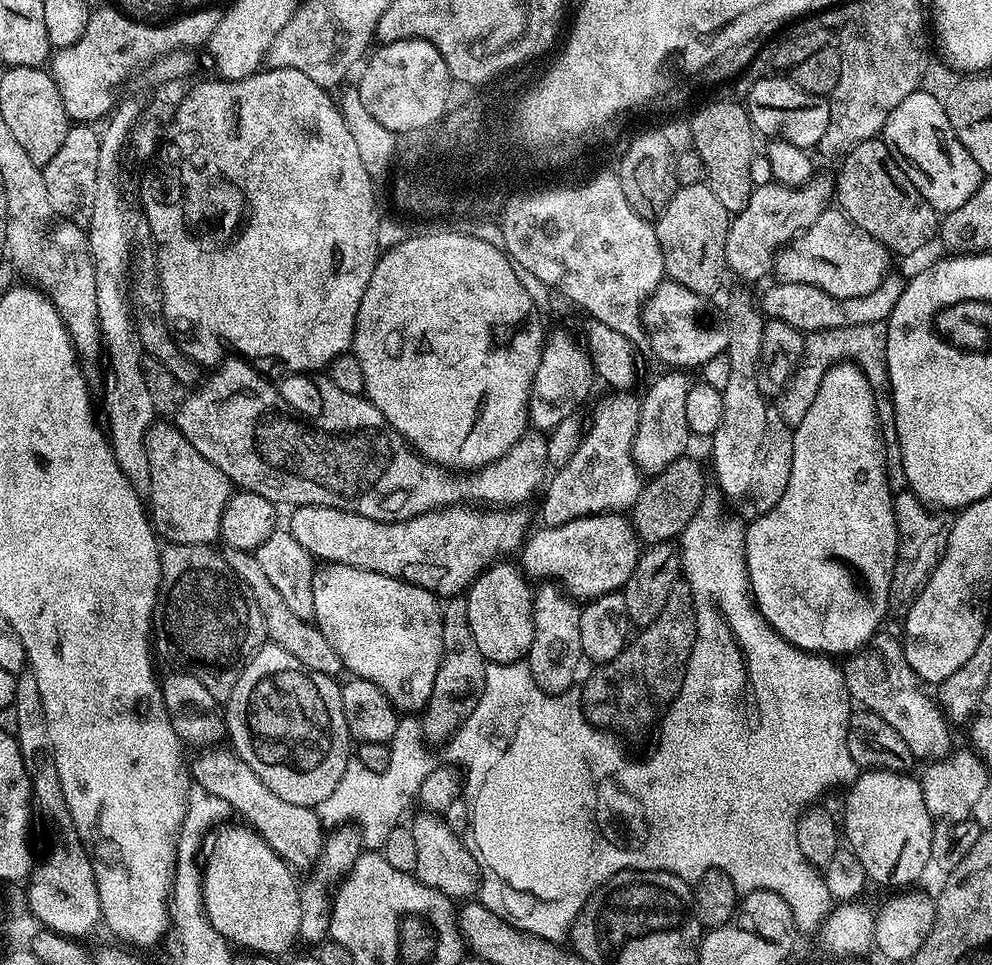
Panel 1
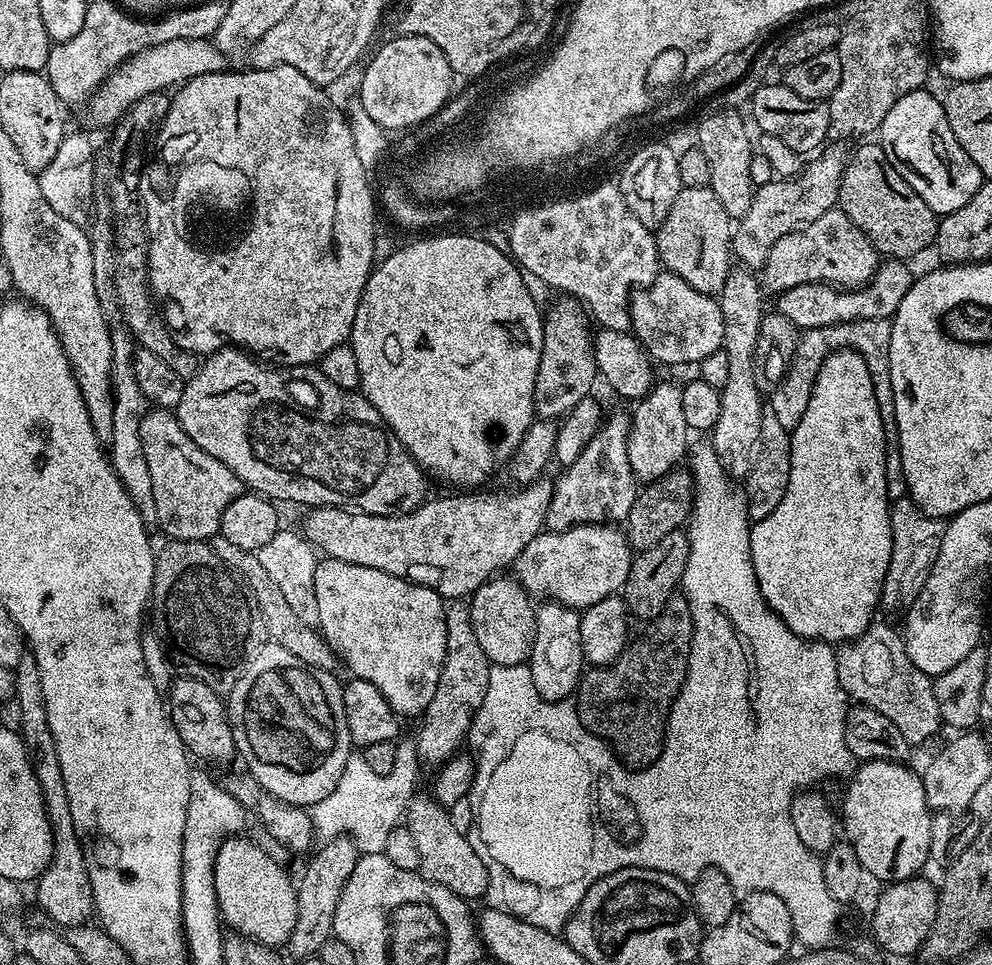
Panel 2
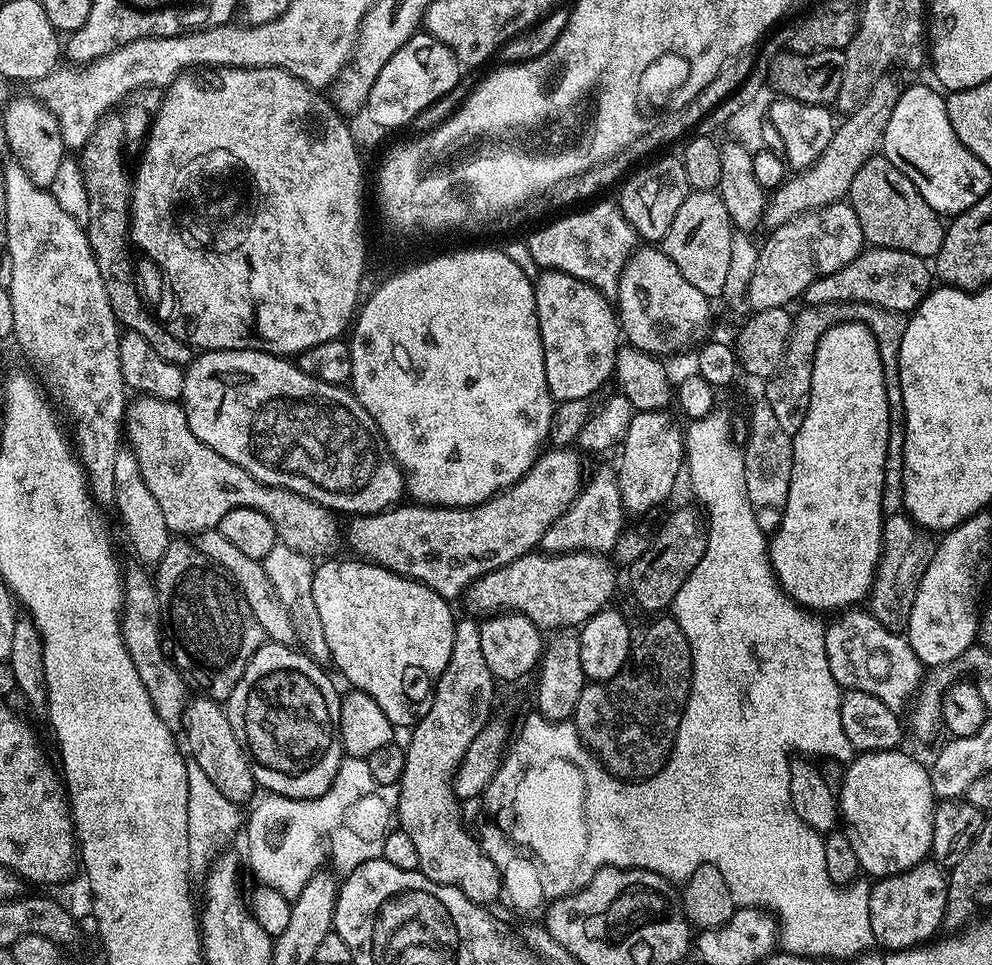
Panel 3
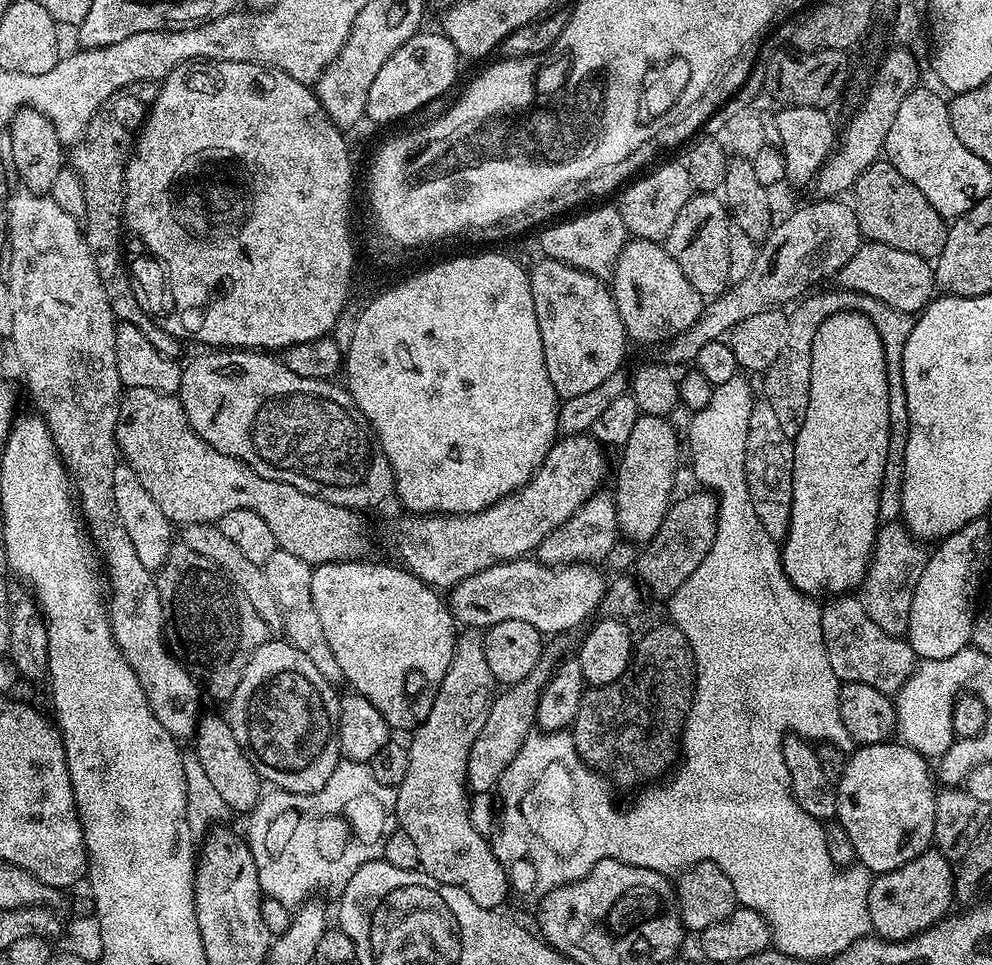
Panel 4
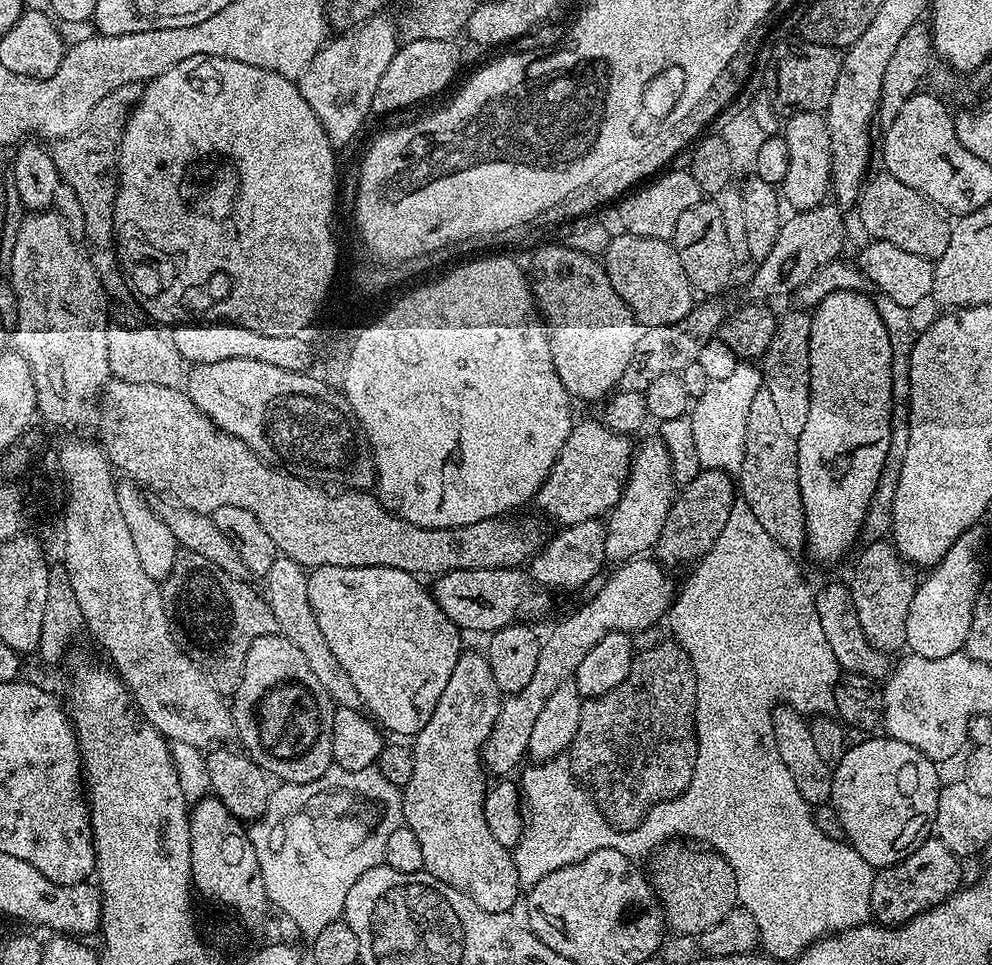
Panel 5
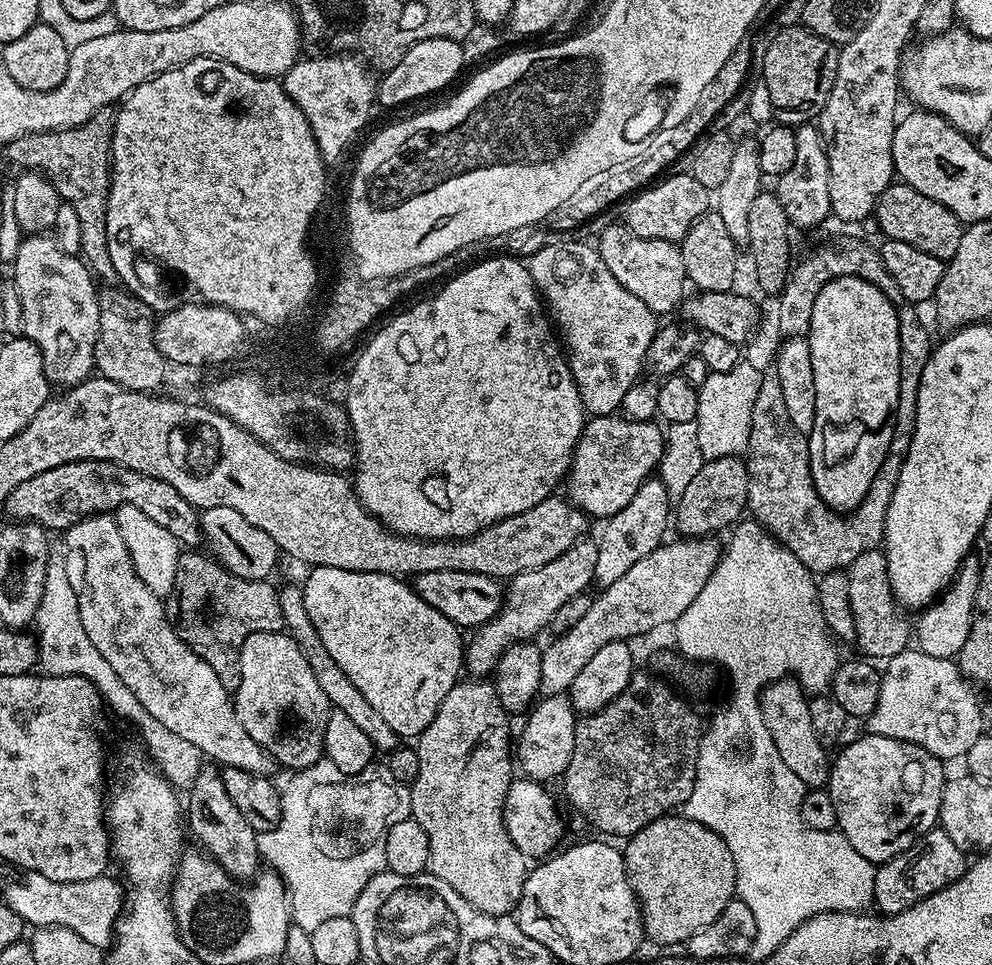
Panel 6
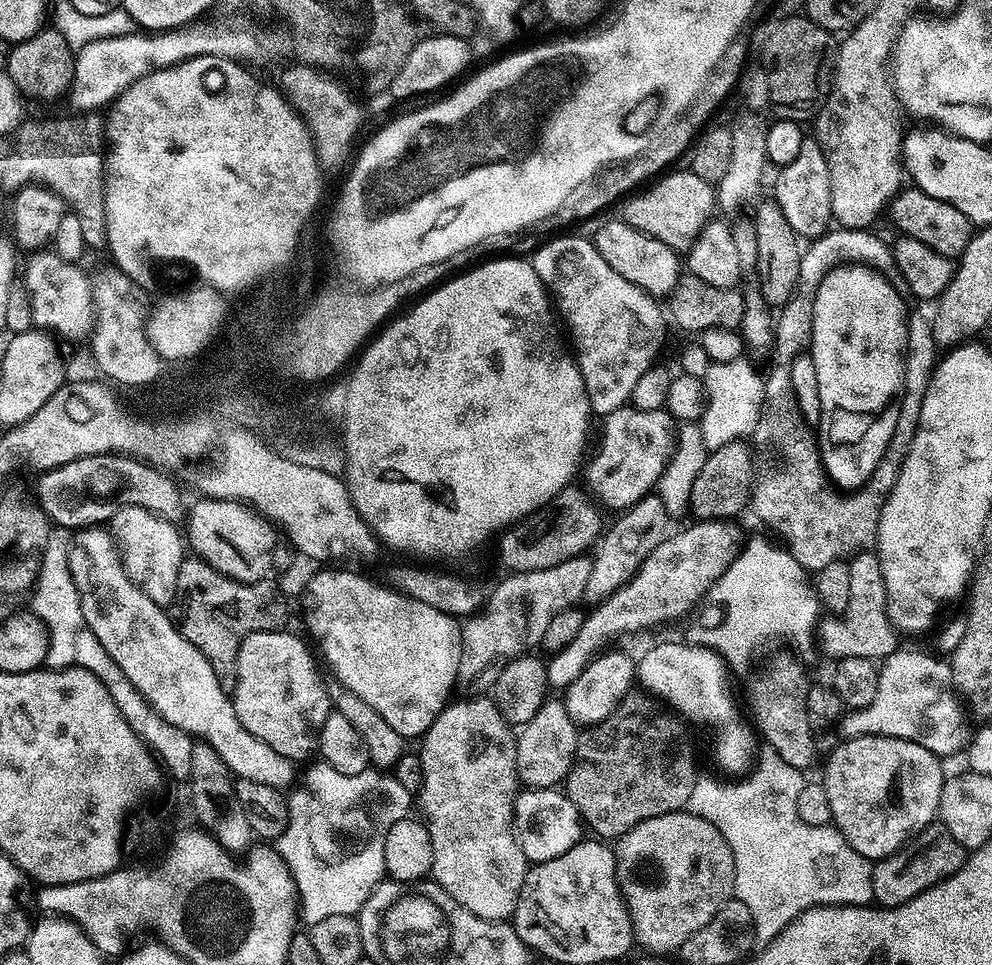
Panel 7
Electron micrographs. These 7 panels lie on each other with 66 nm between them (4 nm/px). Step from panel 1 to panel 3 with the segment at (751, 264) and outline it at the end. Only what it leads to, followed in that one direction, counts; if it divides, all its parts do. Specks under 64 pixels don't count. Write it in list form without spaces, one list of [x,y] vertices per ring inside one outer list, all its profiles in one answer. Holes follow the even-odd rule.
[[[890,78],[883,79],[856,111],[842,119],[844,121],[841,124],[839,121],[830,138],[830,146],[822,150],[817,160],[809,168],[789,175],[782,185],[767,197],[762,215],[763,227],[771,230],[790,222],[795,216],[804,215],[805,212],[814,212],[828,204],[841,203],[848,195],[850,182],[854,182],[854,174],[858,174],[858,170],[869,158],[877,155],[884,139],[886,122],[890,122],[890,114],[901,91],[901,85],[894,84]]]

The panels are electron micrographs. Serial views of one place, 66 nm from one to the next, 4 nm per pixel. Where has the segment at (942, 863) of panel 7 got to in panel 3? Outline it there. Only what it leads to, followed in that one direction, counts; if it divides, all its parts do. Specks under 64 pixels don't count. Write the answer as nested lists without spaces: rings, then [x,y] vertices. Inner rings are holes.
[[[916,864],[902,874],[881,876],[873,884],[876,885],[871,885],[868,893],[870,930],[874,930],[876,944],[881,949],[918,948],[927,945],[937,935],[936,931],[941,931],[948,897],[948,877],[941,865]]]

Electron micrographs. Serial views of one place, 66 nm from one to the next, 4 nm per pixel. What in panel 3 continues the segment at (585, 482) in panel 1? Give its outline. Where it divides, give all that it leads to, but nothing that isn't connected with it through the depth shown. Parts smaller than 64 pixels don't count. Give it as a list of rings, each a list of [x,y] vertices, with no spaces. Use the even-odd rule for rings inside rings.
[[[600,468],[572,499],[572,504],[542,534],[539,547],[551,554],[553,552],[573,552],[585,550],[608,554],[613,551],[615,540],[626,527],[626,509],[620,493],[617,473],[608,468]]]

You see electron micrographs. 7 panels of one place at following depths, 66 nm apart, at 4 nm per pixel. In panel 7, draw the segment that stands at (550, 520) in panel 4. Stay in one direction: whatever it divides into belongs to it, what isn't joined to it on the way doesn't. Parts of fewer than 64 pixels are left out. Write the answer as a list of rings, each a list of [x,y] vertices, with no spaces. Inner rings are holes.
[[[633,406],[607,413],[603,420],[600,449],[596,457],[592,461],[589,459],[586,464],[587,487],[605,509],[627,510],[649,495],[655,489],[652,488],[655,484],[657,487],[661,483],[668,459],[676,449],[677,429],[667,411],[642,410]]]

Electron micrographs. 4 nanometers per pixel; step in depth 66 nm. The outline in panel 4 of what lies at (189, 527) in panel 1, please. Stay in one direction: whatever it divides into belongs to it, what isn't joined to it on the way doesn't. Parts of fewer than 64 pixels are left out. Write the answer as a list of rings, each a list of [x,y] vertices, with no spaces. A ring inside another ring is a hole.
[[[145,388],[127,389],[120,402],[116,423],[116,447],[123,463],[129,464],[134,474],[142,478],[142,486],[146,486],[150,498],[158,502],[162,514],[166,514],[173,525],[216,524],[222,514],[230,514],[230,510],[254,510],[262,514],[266,526],[274,530],[277,549],[294,554],[307,564],[315,566],[339,560],[359,560],[368,548],[368,536],[360,525],[359,511],[317,496],[307,496],[294,486],[286,486],[286,482],[262,478],[248,464],[210,446],[190,426],[188,415],[175,395]]]

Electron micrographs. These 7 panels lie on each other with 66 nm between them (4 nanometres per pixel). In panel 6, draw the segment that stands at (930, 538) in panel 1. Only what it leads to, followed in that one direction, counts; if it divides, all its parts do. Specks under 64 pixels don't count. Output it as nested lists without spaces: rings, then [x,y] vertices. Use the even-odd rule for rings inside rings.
[[[875,548],[859,554],[858,558],[854,558],[852,564],[846,568],[846,575],[850,590],[850,610],[856,631],[855,647],[860,647],[865,652],[861,653],[873,661],[893,660],[898,653],[909,647],[910,624],[900,617],[902,612],[896,603],[896,597],[892,595],[883,551]]]

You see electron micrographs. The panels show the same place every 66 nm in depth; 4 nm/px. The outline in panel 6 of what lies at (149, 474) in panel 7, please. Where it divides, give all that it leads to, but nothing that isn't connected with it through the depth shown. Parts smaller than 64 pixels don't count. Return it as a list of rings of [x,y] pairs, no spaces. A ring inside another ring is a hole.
[[[75,460],[54,466],[54,470],[42,470],[42,474],[34,474],[34,478],[18,485],[6,501],[8,512],[12,515],[9,517],[42,524],[48,530],[66,530],[87,516],[115,513],[124,504],[142,510],[146,518],[158,522],[164,530],[170,530],[170,534],[174,534],[185,549],[201,547],[200,512],[195,506],[186,502],[174,486],[122,464],[115,464],[113,460]]]

